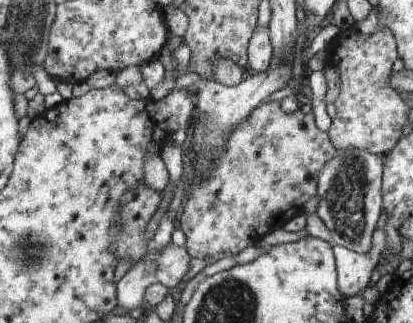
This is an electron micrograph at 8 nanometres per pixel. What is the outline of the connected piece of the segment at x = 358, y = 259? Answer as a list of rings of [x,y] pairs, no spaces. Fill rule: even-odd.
[[[384,228],[374,232],[373,248],[369,252],[358,253],[341,245],[335,245],[339,288],[345,298],[361,294],[368,286],[370,268],[376,264],[378,254],[384,251]]]

